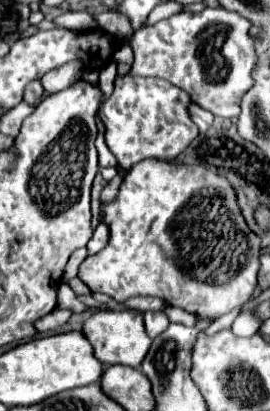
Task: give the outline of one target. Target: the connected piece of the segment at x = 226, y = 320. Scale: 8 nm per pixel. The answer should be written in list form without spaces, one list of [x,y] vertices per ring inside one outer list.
[[[236,307],[236,309],[233,309],[230,313],[227,313],[214,321],[213,324],[206,330],[206,334],[213,335],[224,328],[230,327],[237,315],[240,313],[241,309],[242,307]]]

